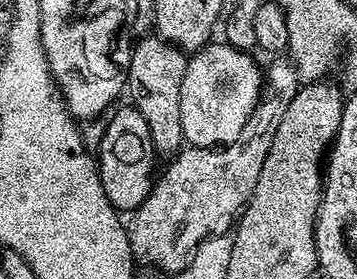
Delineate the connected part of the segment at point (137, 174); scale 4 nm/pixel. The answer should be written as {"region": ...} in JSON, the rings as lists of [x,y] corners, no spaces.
{"region":[[[124,105],[111,120],[106,121],[104,137],[97,148],[101,185],[105,189],[105,197],[109,197],[116,212],[132,213],[146,201],[153,186],[153,176],[156,174],[155,159],[157,160],[157,152],[149,137],[149,125],[145,117],[141,117],[141,113],[134,107]]]}

